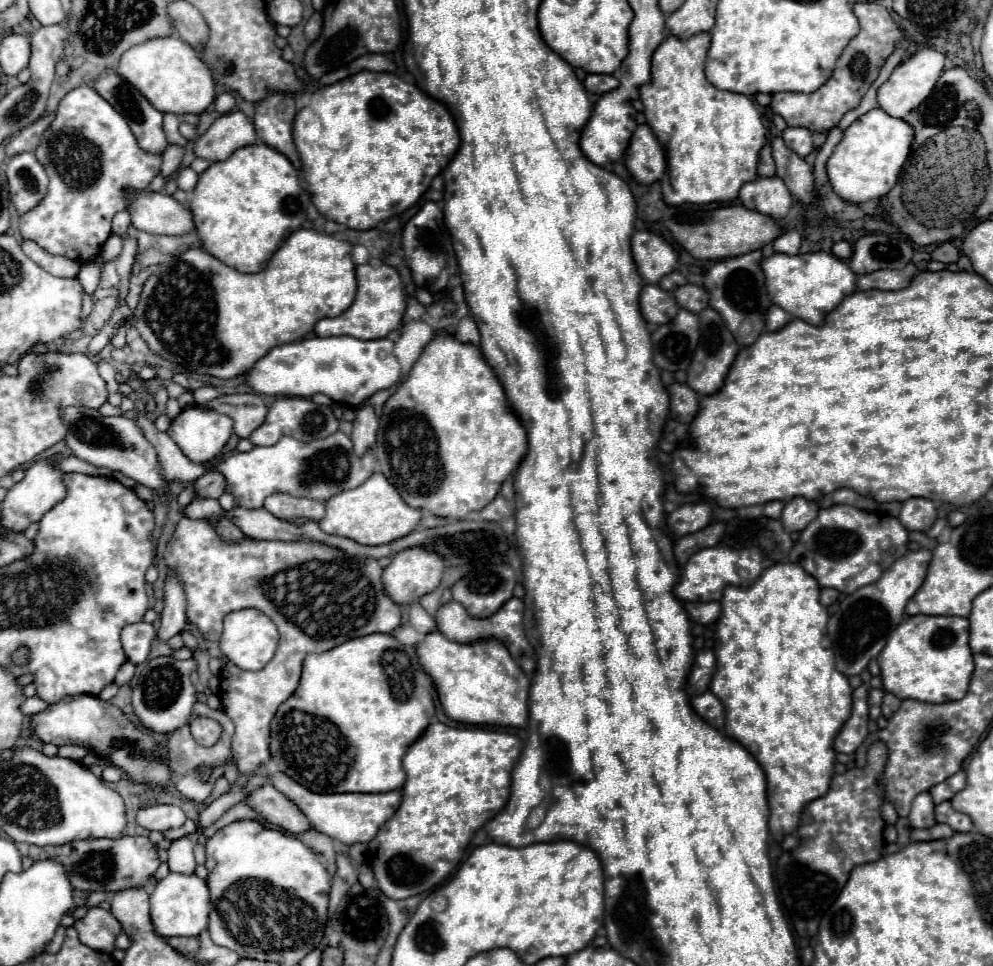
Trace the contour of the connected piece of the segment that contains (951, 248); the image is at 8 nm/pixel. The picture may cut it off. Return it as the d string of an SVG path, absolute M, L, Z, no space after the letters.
M944 242L944 244L940 244L938 248L932 250L932 260L940 260L944 264L950 264L950 262L956 262L958 260L958 254L960 252L958 252L958 248L954 244Z

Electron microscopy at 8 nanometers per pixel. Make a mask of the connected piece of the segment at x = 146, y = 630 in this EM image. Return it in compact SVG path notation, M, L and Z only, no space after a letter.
M146 622L128 624L122 630L120 638L128 660L132 664L142 664L150 654L150 646L152 646L152 640L156 638L156 630L152 624L146 624Z

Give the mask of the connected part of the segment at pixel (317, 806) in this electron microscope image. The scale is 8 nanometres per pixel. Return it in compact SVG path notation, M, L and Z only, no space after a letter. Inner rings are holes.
M282 772L270 776L270 782L276 790L280 790L288 800L292 800L300 808L300 812L308 818L314 830L334 840L340 840L344 844L370 842L376 836L376 830L396 812L402 794L400 790L392 790L384 794L316 794Z

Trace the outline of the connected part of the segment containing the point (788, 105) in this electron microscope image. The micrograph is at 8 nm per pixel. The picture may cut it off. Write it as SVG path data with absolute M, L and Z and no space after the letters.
M856 2L854 14L860 22L860 32L844 48L830 80L812 94L780 92L780 94L772 96L772 104L770 104L772 110L776 114L780 114L788 126L802 126L802 128L808 128L810 132L828 132L834 126L838 126L840 118L848 110L856 108L860 104L862 96L866 94L866 90L870 88L870 82L878 74L878 70L874 70L874 68L882 68L886 58L894 52L896 44L906 38L904 28L892 20L890 12L882 4Z

